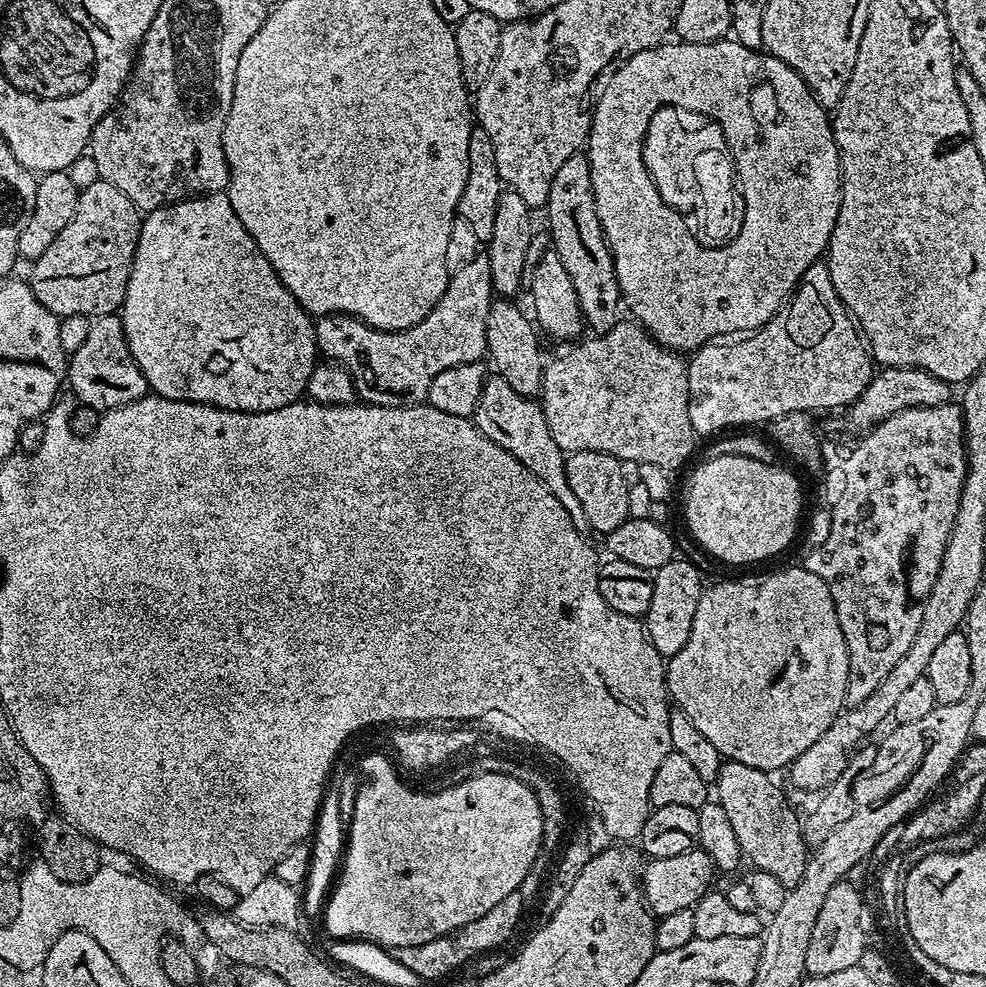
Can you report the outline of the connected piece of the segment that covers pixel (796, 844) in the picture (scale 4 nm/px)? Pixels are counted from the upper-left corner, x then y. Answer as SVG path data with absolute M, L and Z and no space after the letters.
M724 760L714 781L714 796L722 810L726 810L726 815L730 817L730 827L733 828L734 834L738 834L738 846L743 859L747 863L749 860L753 869L774 874L774 878L778 878L778 882L782 882L784 888L790 889L802 878L810 852L804 843L801 817L796 817L795 810L784 804L784 796L776 789L772 779L769 773L754 766L742 766L742 762Z

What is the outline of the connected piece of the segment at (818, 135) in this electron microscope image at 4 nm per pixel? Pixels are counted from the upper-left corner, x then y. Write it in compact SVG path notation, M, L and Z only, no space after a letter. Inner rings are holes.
M735 38L715 40L712 44L675 43L665 42L658 48L642 50L623 61L619 65L620 69L612 77L611 75L607 77L608 85L601 90L600 97L597 98L596 104L594 100L594 107L591 109L592 128L588 131L586 155L598 222L604 231L604 240L612 252L620 294L627 311L628 308L632 311L631 319L639 324L660 347L677 354L691 354L704 344L711 344L721 338L731 337L733 334L751 334L769 324L777 312L784 307L792 293L796 291L802 274L806 274L806 270L810 270L810 266L817 263L827 253L830 234L834 234L834 222L838 222L838 210L840 209L840 151L832 133L829 113L816 101L816 95L806 86L804 79L790 66L786 66L786 62L768 55L763 50L742 46ZM669 106L685 108L687 112L699 112L700 115L707 116L709 120L716 122L726 138L728 152L732 155L732 163L736 170L738 187L744 199L742 230L738 230L738 234L726 244L705 246L701 243L697 233L690 227L689 221L679 212L669 208L668 203L661 198L656 189L656 183L652 180L652 175L646 170L644 135L648 129L648 123L658 109Z

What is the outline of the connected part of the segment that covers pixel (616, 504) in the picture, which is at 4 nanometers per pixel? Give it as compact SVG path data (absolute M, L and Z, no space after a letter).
M594 450L585 452L570 452L565 455L566 482L570 482L570 490L578 497L582 506L582 514L586 514L586 522L594 533L607 534L618 530L622 522L629 520L628 497L629 477L624 477L625 465L610 454L602 454Z

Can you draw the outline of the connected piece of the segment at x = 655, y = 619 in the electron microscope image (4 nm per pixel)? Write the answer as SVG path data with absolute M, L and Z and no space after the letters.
M674 558L666 566L655 569L652 576L654 594L650 598L650 610L642 617L648 641L658 650L658 654L671 658L686 646L690 630L694 626L694 610L698 610L702 583L700 572L688 560Z

